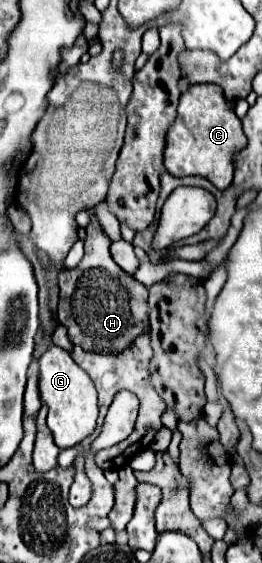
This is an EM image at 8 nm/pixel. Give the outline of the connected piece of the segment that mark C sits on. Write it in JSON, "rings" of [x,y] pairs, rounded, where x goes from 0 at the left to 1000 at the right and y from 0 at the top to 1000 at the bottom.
{"rings":[[[725,151],[679,187],[679,208],[641,233],[626,265],[626,297],[664,314],[786,314],[817,332],[863,336],[893,311],[893,275],[939,261],[939,240],[855,162],[824,151]]]}

